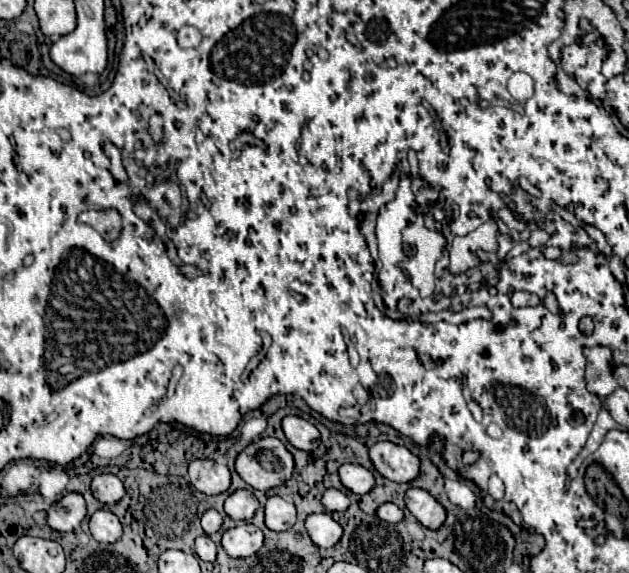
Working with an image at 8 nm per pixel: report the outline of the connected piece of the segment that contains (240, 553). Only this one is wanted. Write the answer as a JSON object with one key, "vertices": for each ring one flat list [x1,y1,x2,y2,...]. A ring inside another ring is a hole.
{"vertices":[[240,523,234,529,224,531,222,547,230,557,250,557,264,545,264,535,252,523]]}

